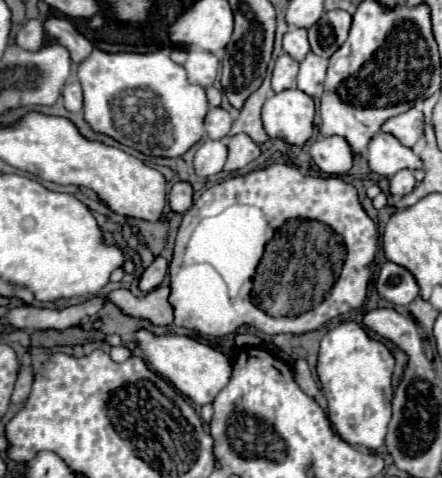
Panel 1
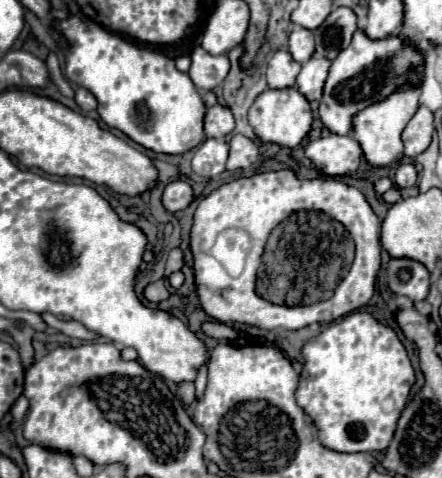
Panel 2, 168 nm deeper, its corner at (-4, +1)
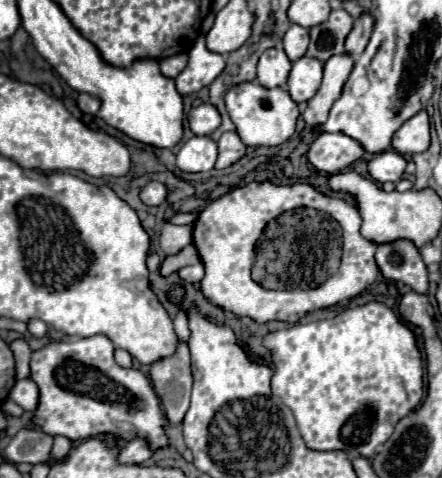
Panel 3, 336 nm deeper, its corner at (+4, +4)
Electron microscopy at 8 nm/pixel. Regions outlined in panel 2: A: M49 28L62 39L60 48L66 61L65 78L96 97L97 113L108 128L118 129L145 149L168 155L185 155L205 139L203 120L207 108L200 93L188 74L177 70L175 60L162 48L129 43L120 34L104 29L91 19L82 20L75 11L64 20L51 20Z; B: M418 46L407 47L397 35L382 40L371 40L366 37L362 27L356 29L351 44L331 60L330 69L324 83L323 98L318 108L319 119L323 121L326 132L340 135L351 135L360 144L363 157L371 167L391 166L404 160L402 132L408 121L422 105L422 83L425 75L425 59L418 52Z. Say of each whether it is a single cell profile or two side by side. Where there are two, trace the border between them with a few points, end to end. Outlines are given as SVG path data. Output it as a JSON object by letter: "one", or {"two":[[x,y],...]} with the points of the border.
{"A":"one","B":{"two":[[420,85],[411,82],[401,83],[390,94],[360,109],[351,118],[351,134]]}}

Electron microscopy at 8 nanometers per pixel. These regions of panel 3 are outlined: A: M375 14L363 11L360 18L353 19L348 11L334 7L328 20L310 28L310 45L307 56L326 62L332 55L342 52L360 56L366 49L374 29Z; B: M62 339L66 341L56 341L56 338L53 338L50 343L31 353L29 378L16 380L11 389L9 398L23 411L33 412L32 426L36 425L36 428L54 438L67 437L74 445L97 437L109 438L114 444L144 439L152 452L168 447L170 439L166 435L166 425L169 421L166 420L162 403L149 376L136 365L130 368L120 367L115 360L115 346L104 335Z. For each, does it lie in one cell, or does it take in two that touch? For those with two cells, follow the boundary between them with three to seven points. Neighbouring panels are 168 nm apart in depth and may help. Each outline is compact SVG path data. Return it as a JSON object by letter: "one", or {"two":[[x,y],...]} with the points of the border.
{"A":{"two":[[355,20],[344,39],[345,51]]},"B":{"two":[[28,379],[34,383],[38,392],[36,406],[32,411]]}}

